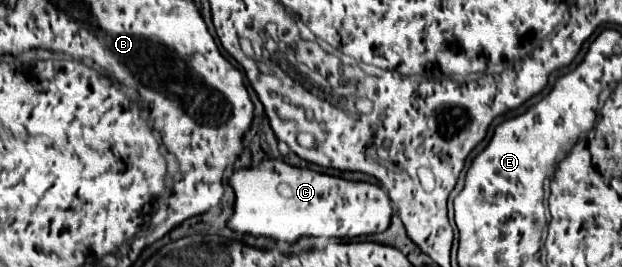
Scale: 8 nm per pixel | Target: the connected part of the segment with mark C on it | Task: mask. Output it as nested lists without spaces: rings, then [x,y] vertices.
[[[264,160],[234,170],[228,178],[234,190],[232,218],[226,228],[252,238],[296,244],[302,238],[356,238],[384,232],[392,206],[388,194],[370,182],[346,182],[330,174],[290,166],[284,160]]]

